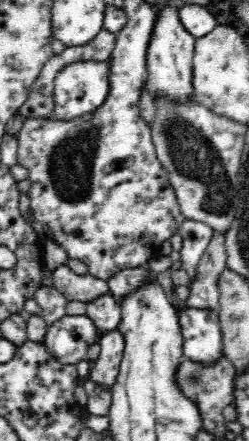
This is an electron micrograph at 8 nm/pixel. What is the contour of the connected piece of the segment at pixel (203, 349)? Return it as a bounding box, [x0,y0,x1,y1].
[178,307,223,363]

